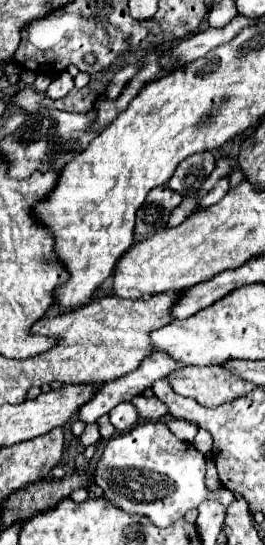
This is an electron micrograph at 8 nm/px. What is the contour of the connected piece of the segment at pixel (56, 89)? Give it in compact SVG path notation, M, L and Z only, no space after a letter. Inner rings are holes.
M62 72L62 74L58 74L58 76L52 80L52 84L48 86L46 94L48 94L52 100L58 100L58 98L64 98L72 88L74 88L72 76L70 76L68 72Z

